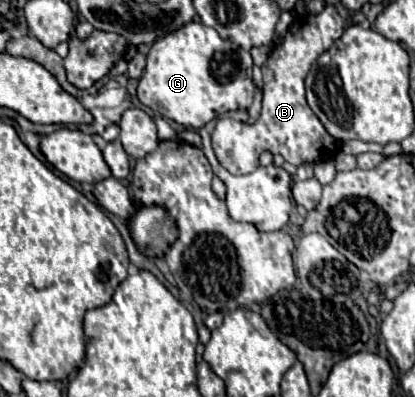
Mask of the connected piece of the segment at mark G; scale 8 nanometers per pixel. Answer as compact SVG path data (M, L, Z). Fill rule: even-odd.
M191 21L151 45L147 53L147 69L137 83L137 99L163 119L171 119L183 127L201 129L221 113L251 107L255 95L251 67L253 61L249 51L243 51L221 39L215 29L199 21ZM229 51L237 53L239 71L231 81L217 81L211 73L211 59L215 53Z

